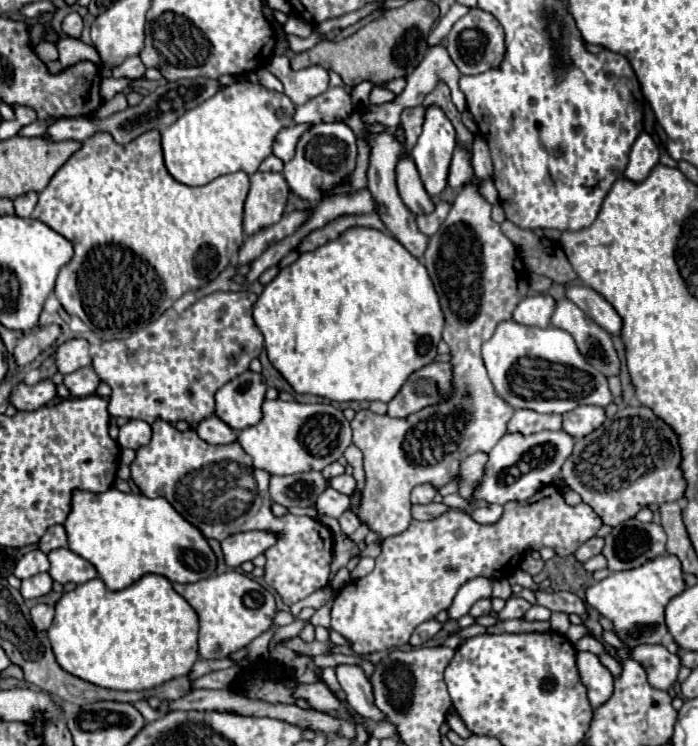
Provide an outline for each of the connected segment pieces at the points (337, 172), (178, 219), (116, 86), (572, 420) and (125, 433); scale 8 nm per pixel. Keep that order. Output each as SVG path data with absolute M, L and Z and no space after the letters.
M331 122L331 124L315 124L297 142L295 158L285 164L283 176L289 188L307 202L317 202L329 192L333 186L343 182L355 168L357 160L357 144L353 130L345 122Z
M149 130L149 132L141 134L141 136L137 136L137 140L129 142L129 146L117 144L109 132L95 132L89 140L83 140L83 146L77 152L71 154L71 158L49 180L47 188L43 192L39 192L39 202L37 202L37 206L35 206L33 214L31 214L31 218L45 222L49 228L59 232L67 240L71 240L73 248L75 248L75 256L71 258L69 264L65 264L61 268L61 272L57 276L55 296L59 298L59 302L63 304L67 314L81 318L93 332L103 334L107 340L131 336L135 330L147 326L149 322L159 318L165 310L169 310L175 304L175 300L179 300L185 292L215 280L229 266L229 262L233 260L233 256L237 254L237 250L239 250L239 246L243 242L243 226L241 226L241 222L243 222L243 202L247 198L247 192L249 192L249 176L245 172L219 176L213 182L209 182L205 186L199 186L199 188L185 186L185 184L177 182L165 168L159 130Z
M103 78L100 84L100 94L103 98L103 101L109 101L117 93L125 91L129 87L130 82L131 80L128 78Z
M589 404L563 414L563 430L569 432L573 438L587 436L595 428L599 428L603 422L605 422L605 408L601 406Z
M129 420L119 428L119 446L121 448L141 448L151 442L151 426L145 420Z

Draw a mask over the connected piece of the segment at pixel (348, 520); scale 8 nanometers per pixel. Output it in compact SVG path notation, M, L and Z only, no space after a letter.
M347 510L347 512L341 514L339 524L341 524L341 530L343 530L347 536L351 536L351 534L359 528L361 522L359 522L359 518L357 518L357 514L355 514L353 510Z

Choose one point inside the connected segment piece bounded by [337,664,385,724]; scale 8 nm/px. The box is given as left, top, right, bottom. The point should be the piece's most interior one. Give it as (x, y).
(359, 693)

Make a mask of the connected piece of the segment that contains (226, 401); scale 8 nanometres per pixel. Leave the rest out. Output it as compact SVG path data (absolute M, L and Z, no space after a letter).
M243 372L225 384L217 396L215 414L235 430L255 426L261 420L261 404L265 400L267 384L257 372Z

